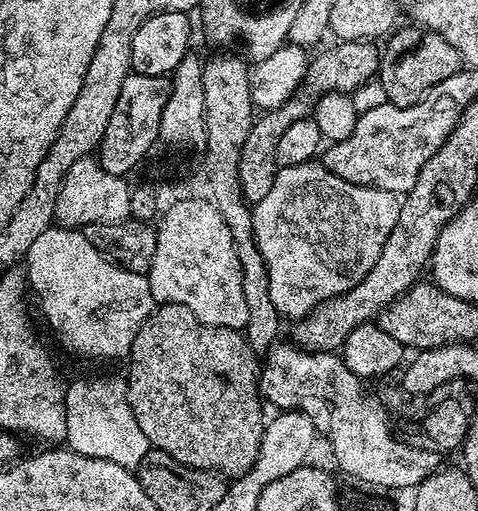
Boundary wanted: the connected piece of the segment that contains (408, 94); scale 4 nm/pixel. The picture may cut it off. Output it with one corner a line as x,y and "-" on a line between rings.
415,23
399,29
383,42
385,45
382,45
380,55
378,81
386,91
387,104
410,107
421,101
430,91
430,87
438,87
442,79
450,79
450,75
457,73
462,62
458,51
454,51
454,47
450,47
450,43
442,39
442,35

